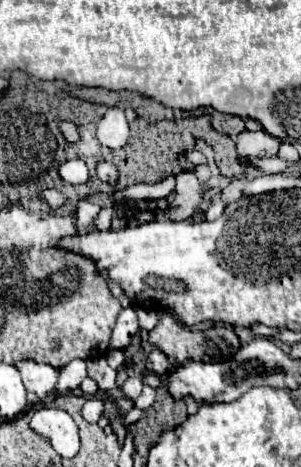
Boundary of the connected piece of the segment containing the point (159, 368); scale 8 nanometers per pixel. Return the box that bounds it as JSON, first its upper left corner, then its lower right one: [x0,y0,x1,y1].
[146,349,168,375]

